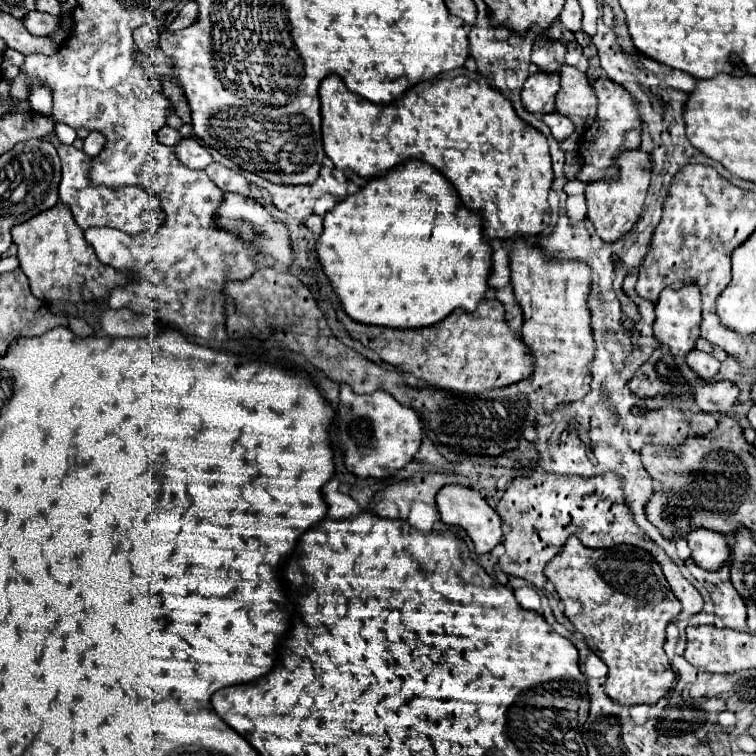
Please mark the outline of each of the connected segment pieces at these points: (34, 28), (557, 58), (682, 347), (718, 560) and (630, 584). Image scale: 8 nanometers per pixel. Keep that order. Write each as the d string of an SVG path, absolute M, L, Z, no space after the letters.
M32 11L32 15L26 15L22 19L22 23L28 29L28 33L32 33L32 35L50 35L56 29L58 19L54 15L48 15L48 13Z
M540 35L536 37L532 47L532 63L536 63L540 71L554 73L560 71L560 67L564 65L564 53L566 53L566 45L562 41Z
M686 283L684 287L680 287L680 291L676 291L672 287L666 287L662 291L662 295L656 303L654 333L660 343L670 347L674 357L684 357L694 349L696 339L700 337L700 313L702 313L700 289L696 287L696 283Z
M696 529L696 531L690 531L686 535L686 541L692 549L692 559L708 571L714 571L714 569L722 567L730 557L726 537L716 535L716 531Z
M568 537L562 551L546 565L544 575L554 583L558 597L564 603L566 617L574 623L588 643L588 647L608 665L606 677L606 695L622 705L634 703L656 703L662 699L674 685L674 671L664 653L666 627L680 613L680 601L668 587L668 581L662 573L660 563L652 553L642 551L640 547L612 547L612 549L590 549L584 547L576 537Z

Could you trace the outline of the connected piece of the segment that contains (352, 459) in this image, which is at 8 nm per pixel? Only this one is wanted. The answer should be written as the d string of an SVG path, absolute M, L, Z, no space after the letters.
M348 385L340 389L338 419L332 427L334 447L346 453L346 467L354 475L392 475L414 459L422 445L422 421L418 413L398 403L388 391L356 395Z

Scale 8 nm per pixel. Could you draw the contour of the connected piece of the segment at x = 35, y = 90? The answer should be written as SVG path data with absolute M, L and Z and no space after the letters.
M32 83L32 91L28 93L28 103L36 113L50 115L52 113L52 89L44 87L44 83Z

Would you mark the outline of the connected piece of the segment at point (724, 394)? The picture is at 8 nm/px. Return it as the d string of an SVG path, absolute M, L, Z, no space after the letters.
M678 365L678 371L684 375L688 389L694 395L694 401L702 411L706 411L706 413L726 413L738 401L740 389L732 381L696 379L696 373L688 371L688 365Z

